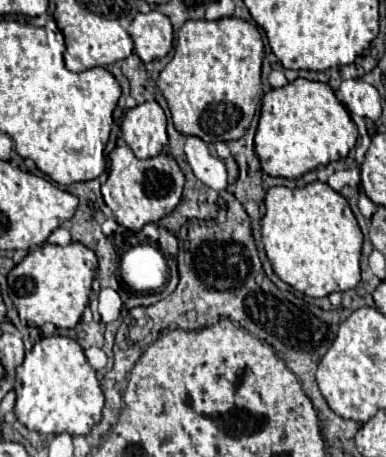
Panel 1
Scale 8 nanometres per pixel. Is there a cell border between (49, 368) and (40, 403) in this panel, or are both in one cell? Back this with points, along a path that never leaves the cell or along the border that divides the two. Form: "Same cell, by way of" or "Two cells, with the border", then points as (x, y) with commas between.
Same cell, by way of (43, 386)

